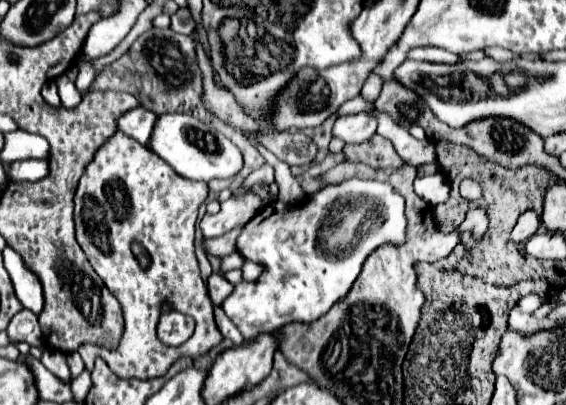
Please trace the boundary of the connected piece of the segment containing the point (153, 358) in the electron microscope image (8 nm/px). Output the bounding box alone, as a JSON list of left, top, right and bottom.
[74,132,224,380]

